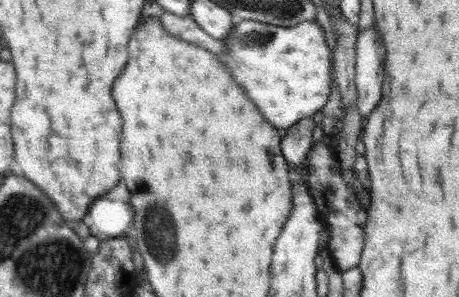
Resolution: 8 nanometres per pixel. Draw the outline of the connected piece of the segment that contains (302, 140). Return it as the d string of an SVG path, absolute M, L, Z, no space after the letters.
M313 117L300 119L297 123L286 128L287 135L281 141L283 157L289 162L293 176L303 175L302 161L307 157L312 146Z

